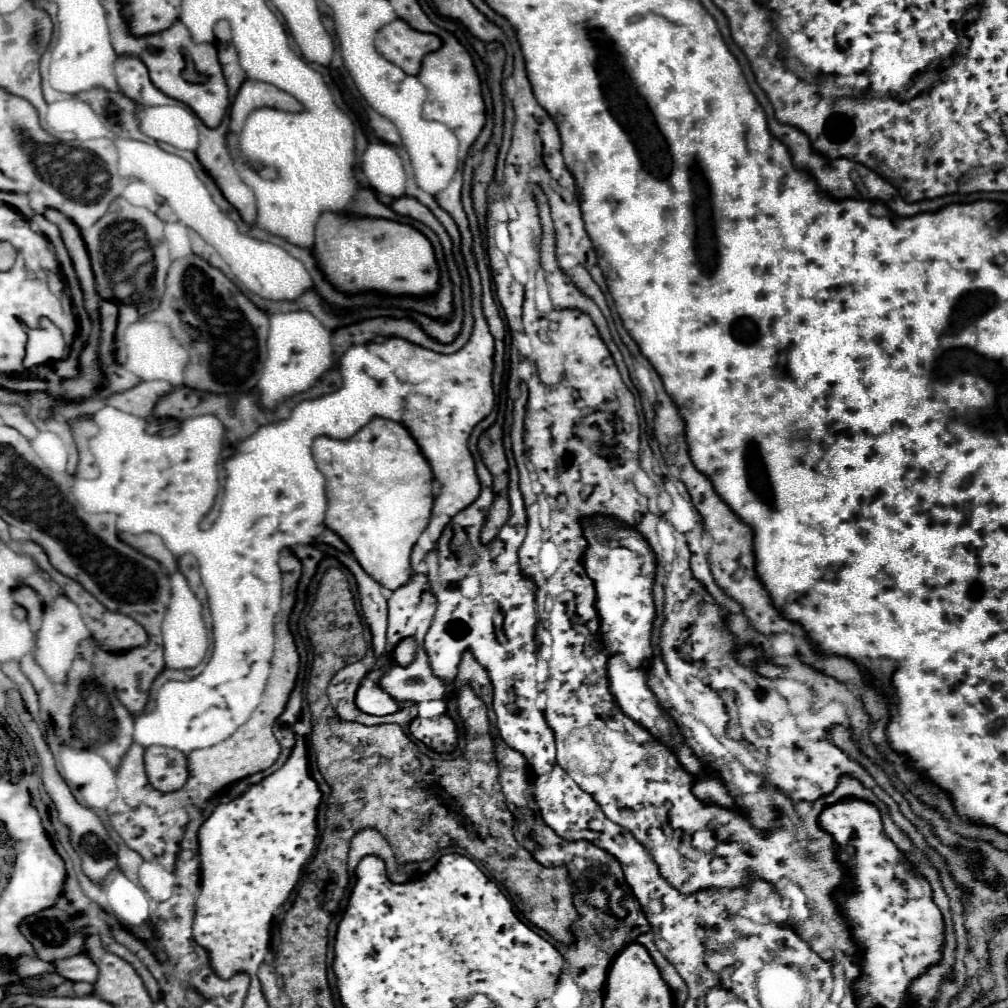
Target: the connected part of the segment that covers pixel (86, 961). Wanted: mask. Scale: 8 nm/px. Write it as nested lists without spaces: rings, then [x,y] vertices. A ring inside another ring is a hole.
[[[78,954],[74,958],[66,958],[66,960],[54,962],[54,964],[58,968],[58,974],[62,974],[64,978],[68,978],[72,982],[84,980],[84,982],[94,984],[98,978],[98,966],[88,954]]]

